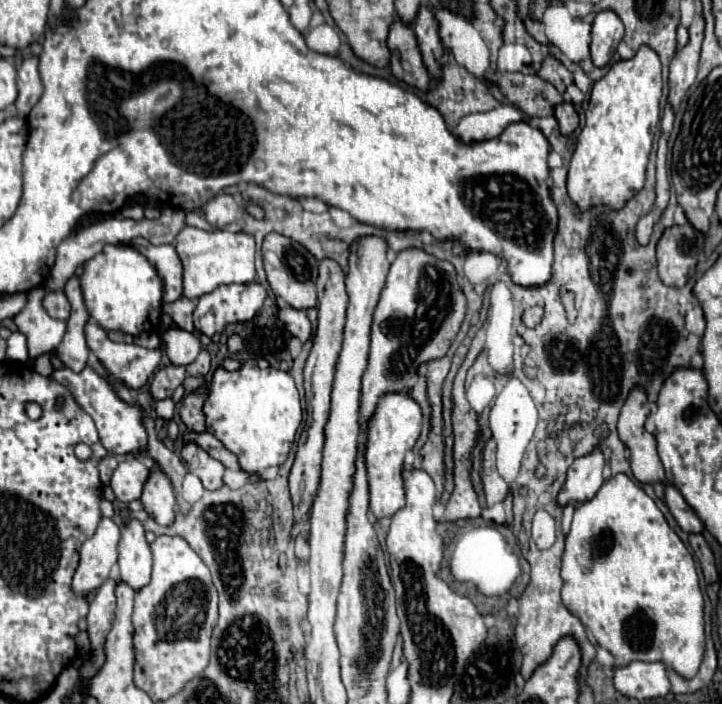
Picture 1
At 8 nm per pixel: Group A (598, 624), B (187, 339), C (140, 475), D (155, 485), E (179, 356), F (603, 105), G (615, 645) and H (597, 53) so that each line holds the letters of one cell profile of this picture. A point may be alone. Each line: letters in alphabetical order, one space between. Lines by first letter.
A G
B E
C
D
F
H

